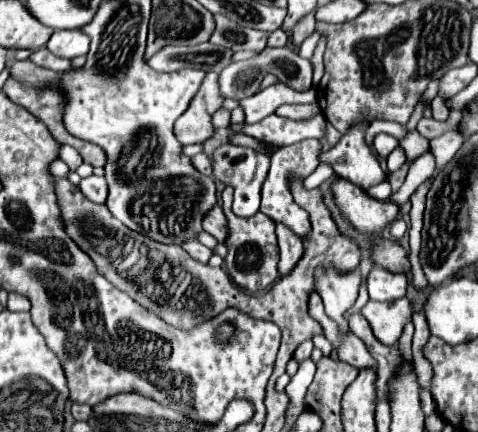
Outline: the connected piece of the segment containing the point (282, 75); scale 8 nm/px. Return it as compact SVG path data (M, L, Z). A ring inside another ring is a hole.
M266 47L262 53L258 53L256 57L250 57L246 61L238 61L238 63L230 63L222 73L220 73L220 91L224 97L236 97L236 99L242 99L242 97L248 97L248 95L254 95L258 93L258 87L262 83L262 79L272 73L276 75L282 83L290 83L292 89L296 91L306 91L312 87L310 83L310 77L312 77L312 63L308 59L302 59L300 55L292 53L288 47Z

